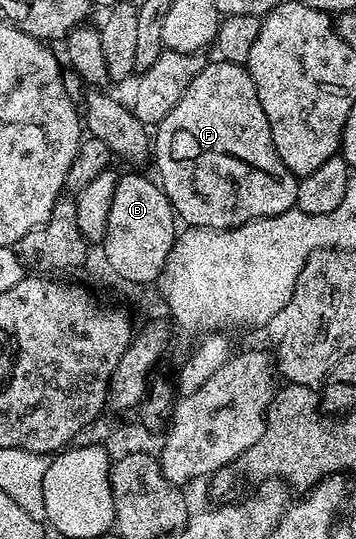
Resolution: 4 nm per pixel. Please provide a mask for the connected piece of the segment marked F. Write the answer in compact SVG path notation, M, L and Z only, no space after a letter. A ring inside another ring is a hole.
M207 61L202 71L188 84L180 101L157 123L155 130L158 131L152 134L152 163L158 169L156 178L175 215L181 221L183 218L187 227L231 230L254 218L271 218L280 212L295 209L298 182L286 182L287 175L274 151L270 125L260 108L254 81L239 63Z

